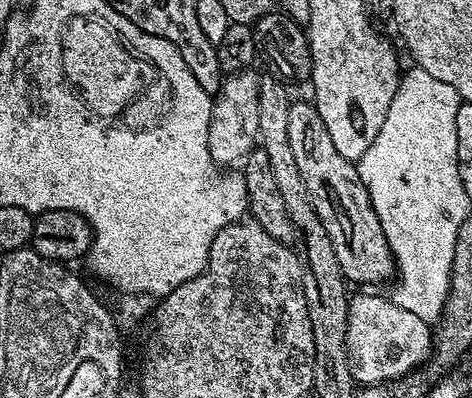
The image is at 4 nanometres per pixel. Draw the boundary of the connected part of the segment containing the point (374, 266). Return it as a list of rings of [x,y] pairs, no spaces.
[[[294,101],[287,116],[287,138],[291,140],[295,164],[299,164],[299,172],[303,172],[303,184],[307,184],[311,192],[315,212],[319,212],[319,220],[323,220],[331,244],[335,244],[335,256],[339,256],[339,268],[346,279],[350,283],[392,279],[395,274],[393,253],[379,224],[379,216],[375,216],[367,188],[356,165],[339,156],[327,132],[327,124],[323,124],[323,116],[319,116],[312,101]]]

